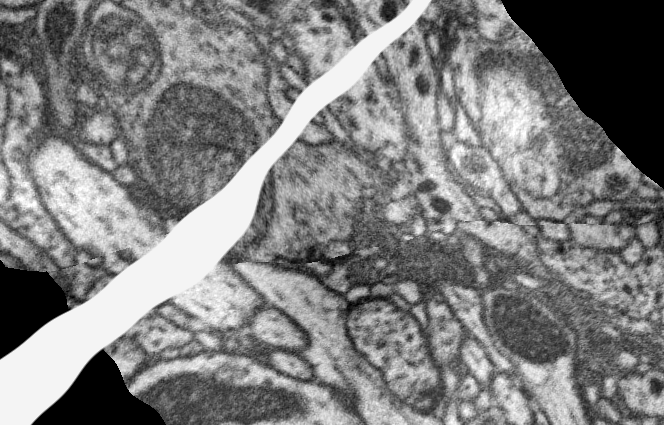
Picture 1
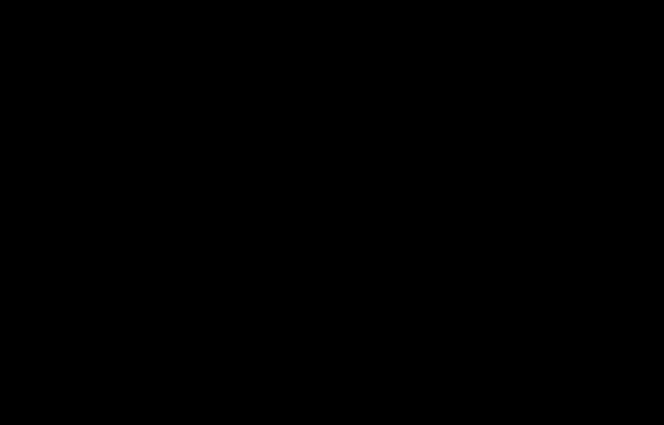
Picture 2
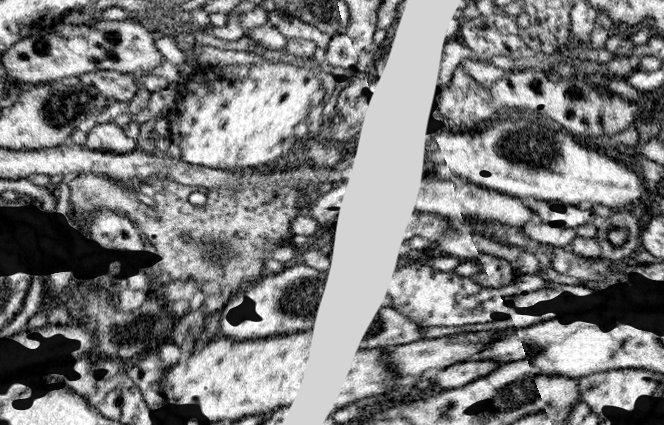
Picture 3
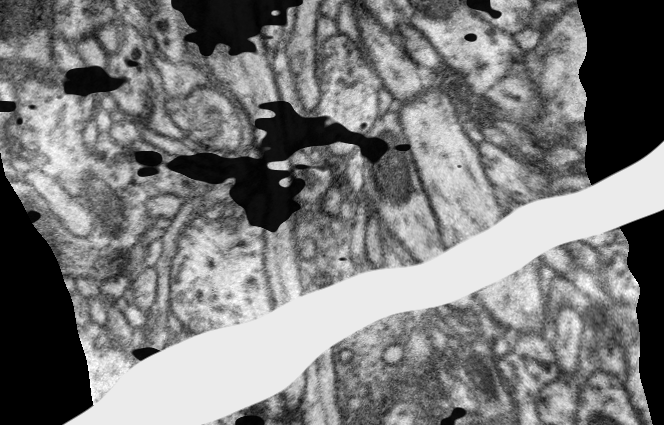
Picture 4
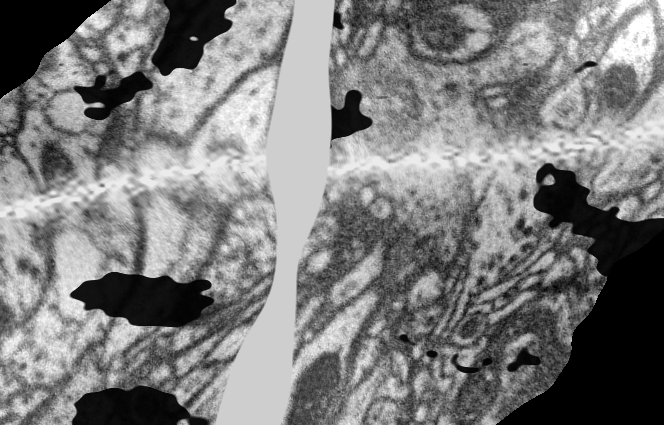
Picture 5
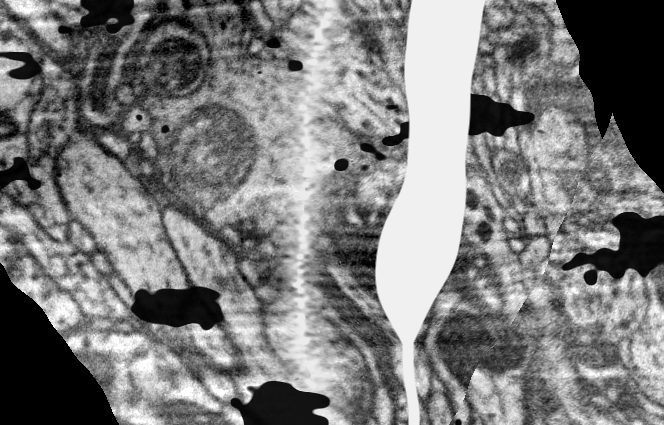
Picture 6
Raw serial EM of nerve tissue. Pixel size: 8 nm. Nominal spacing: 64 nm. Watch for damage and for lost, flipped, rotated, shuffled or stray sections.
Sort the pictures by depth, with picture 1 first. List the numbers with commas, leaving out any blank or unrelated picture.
1, 6, 5, 3, 4

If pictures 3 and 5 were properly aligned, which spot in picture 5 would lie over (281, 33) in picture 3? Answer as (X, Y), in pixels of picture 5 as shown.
(533, 285)

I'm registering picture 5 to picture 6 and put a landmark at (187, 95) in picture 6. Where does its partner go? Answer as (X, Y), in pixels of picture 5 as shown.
(414, 57)

